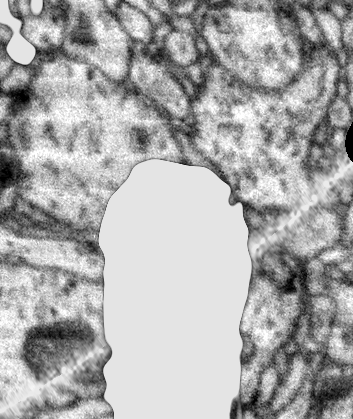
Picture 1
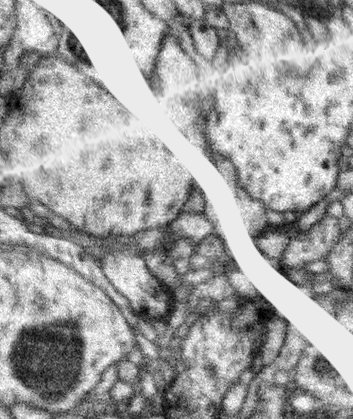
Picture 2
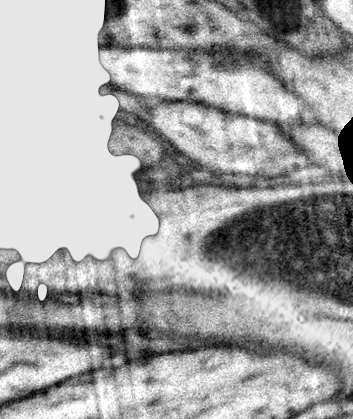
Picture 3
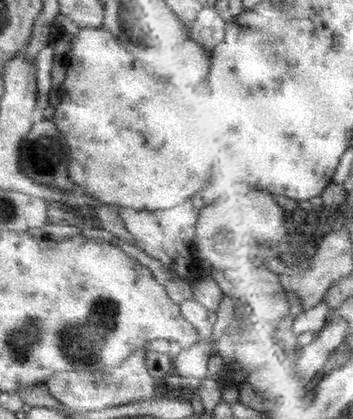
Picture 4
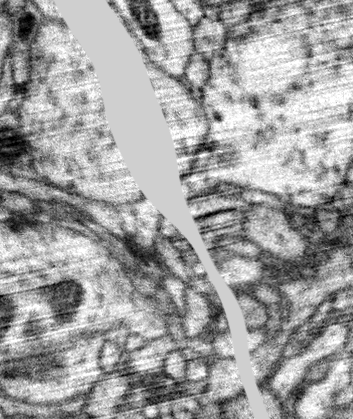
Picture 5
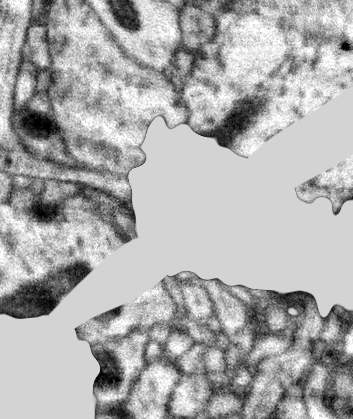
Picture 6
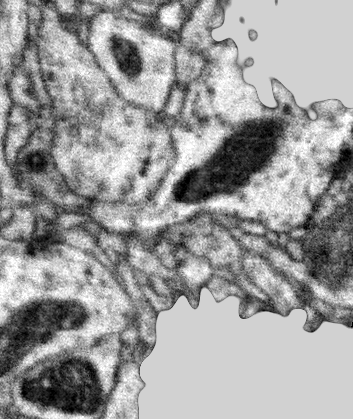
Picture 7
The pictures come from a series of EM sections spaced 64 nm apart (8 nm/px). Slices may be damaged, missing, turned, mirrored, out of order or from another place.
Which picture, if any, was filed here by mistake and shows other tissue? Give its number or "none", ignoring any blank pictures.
3

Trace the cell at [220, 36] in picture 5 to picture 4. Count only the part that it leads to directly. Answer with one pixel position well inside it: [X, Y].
[209, 31]

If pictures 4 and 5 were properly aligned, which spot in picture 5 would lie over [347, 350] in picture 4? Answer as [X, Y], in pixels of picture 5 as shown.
[331, 366]

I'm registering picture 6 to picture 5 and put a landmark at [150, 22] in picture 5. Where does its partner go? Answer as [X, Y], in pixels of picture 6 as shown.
[125, 9]

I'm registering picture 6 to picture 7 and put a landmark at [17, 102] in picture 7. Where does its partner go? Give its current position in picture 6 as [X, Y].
[21, 66]

